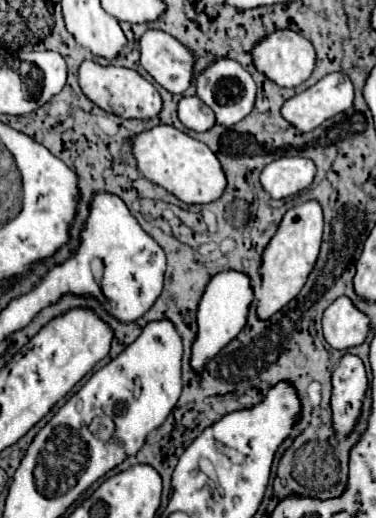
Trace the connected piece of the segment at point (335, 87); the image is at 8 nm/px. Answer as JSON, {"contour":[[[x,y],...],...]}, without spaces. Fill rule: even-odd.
{"contour":[[[329,73],[327,77],[317,81],[313,87],[309,87],[303,93],[287,99],[281,107],[281,115],[297,131],[307,133],[307,131],[313,131],[315,127],[319,127],[325,119],[349,109],[351,105],[353,105],[353,85],[351,85],[349,77],[345,73]]]}

